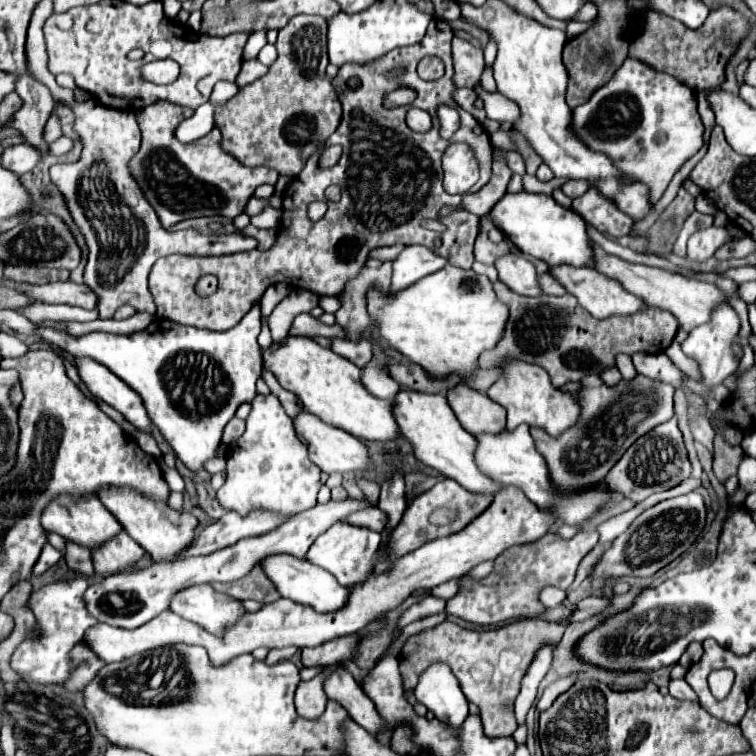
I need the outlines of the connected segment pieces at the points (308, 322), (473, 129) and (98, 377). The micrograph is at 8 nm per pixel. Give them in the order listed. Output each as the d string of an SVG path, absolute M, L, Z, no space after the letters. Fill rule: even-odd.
M300 314L294 318L292 322L292 328L290 328L290 334L292 336L308 336L308 338L318 338L318 336L324 336L324 338L342 338L342 340L348 340L348 334L342 330L342 326L334 324L334 326L326 326L322 324L320 320L312 318L310 314Z
M458 110L460 114L460 128L452 136L452 142L466 142L476 150L478 162L480 162L480 180L470 188L470 192L478 192L484 184L492 178L492 144L490 136L484 130L484 126L466 110Z
M74 358L74 366L92 396L122 412L126 420L130 420L136 428L150 432L152 422L146 414L146 408L140 396L128 384L124 384L116 374L112 374L106 366L94 362L92 358Z

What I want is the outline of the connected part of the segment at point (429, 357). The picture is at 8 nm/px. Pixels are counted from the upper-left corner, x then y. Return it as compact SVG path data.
M450 264L398 292L382 294L378 286L370 286L366 308L382 338L432 376L476 372L478 356L498 344L508 318L506 306L498 302L486 276Z

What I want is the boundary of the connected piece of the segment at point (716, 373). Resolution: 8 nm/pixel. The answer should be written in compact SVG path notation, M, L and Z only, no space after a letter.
M722 304L722 306L716 308L716 312L712 314L712 320L708 324L702 324L702 326L694 328L690 332L690 336L682 342L684 354L700 362L702 384L706 384L706 386L722 384L722 380L738 368L738 360L734 358L734 352L732 352L732 344L738 336L738 330L740 330L738 314L734 312L734 308L730 304Z

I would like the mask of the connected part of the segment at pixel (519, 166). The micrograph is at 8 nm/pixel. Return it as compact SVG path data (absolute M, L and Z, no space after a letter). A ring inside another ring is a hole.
M508 152L508 154L506 154L506 162L508 162L508 166L510 166L512 172L516 172L516 174L520 174L520 176L526 174L526 170L524 170L524 160L522 160L522 156L520 156L518 152Z

